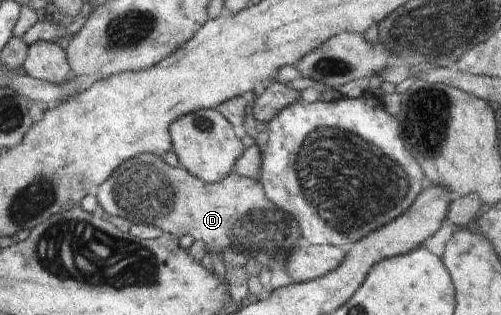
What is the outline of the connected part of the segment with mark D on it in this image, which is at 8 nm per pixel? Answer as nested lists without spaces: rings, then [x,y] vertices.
[[[140,154],[125,161],[100,185],[96,193],[98,205],[117,217],[125,217],[137,224],[149,224],[160,227],[165,234],[175,237],[190,235],[194,241],[204,241],[207,252],[212,251],[214,255],[219,252],[225,253],[225,249],[239,250],[249,257],[259,259],[259,263],[270,266],[272,270],[283,268],[288,253],[293,248],[301,249],[303,241],[300,235],[300,227],[292,215],[277,205],[264,192],[264,186],[259,180],[246,178],[237,172],[225,176],[218,182],[204,182],[197,176],[193,176],[185,168],[171,167],[163,158],[155,154]]]

